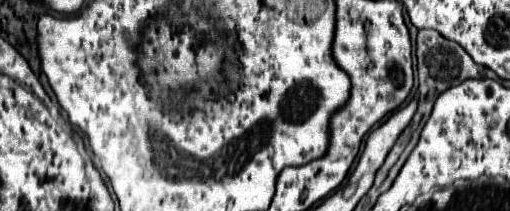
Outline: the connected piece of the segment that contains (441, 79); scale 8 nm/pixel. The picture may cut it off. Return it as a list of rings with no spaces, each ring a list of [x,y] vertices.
[[[420,29],[418,31],[418,39],[416,39],[416,57],[418,57],[418,79],[420,79],[420,105],[418,105],[418,113],[410,123],[410,131],[414,131],[420,123],[420,119],[424,117],[424,111],[428,111],[428,107],[434,105],[436,97],[446,91],[452,85],[462,83],[464,79],[480,79],[480,77],[494,77],[490,69],[480,67],[478,63],[472,61],[472,57],[454,41],[442,37],[438,31],[434,29]]]

